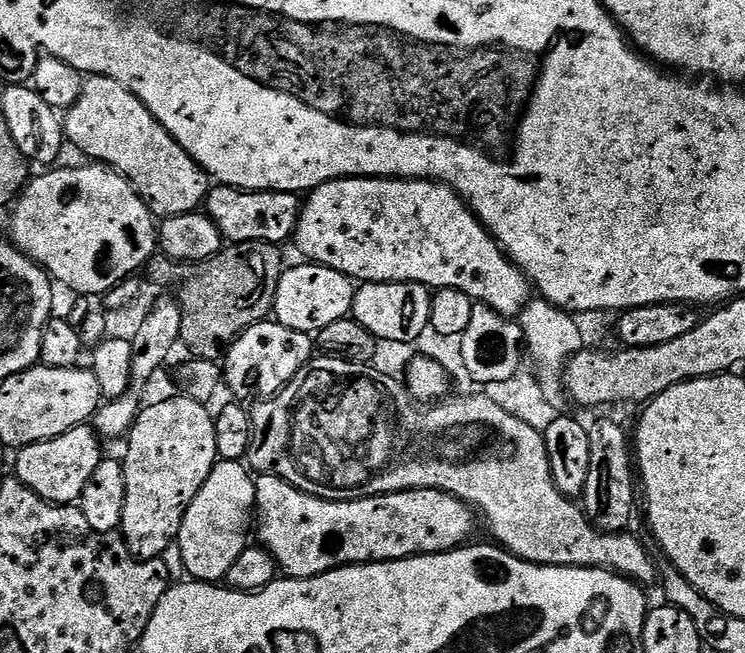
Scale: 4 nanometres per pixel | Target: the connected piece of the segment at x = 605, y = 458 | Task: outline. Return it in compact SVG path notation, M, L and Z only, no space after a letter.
M596 420L588 428L588 437L592 451L590 478L586 478L582 507L599 531L624 532L632 520L636 500L638 504L638 484L634 479L634 456L630 451L629 433L627 436L623 426L616 420Z

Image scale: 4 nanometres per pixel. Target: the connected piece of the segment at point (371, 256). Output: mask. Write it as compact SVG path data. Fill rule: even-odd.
M348 176L345 180L331 180L322 186L313 188L307 193L300 210L300 221L296 227L294 245L301 252L305 261L321 264L327 268L338 270L353 282L367 282L381 284L382 282L406 282L407 284L425 284L430 290L438 288L457 288L466 293L476 304L489 304L498 314L509 318L519 317L529 304L534 289L527 276L511 263L504 254L503 248L496 243L496 239L489 234L484 223L476 217L476 213L465 204L464 199L443 182L435 180L398 180L391 176Z

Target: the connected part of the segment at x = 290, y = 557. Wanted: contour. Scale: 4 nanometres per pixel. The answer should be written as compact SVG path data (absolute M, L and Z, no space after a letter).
M261 475L256 483L256 506L255 519L258 521L258 530L260 526L259 543L268 549L270 555L276 559L277 569L285 577L301 580L302 578L310 578L318 574L326 574L335 568L346 568L349 564L381 564L387 560L405 560L407 556L432 556L435 552L450 552L454 548L467 545L469 543L468 535L476 528L476 520L478 524L478 516L473 509L468 507L464 500L459 500L457 496L446 494L442 490L434 490L433 488L419 488L418 490L406 490L405 492L391 492L385 496L371 496L370 498L362 498L361 500L323 500L317 496L306 494L302 490L298 490L294 485L288 484L282 478L277 476Z

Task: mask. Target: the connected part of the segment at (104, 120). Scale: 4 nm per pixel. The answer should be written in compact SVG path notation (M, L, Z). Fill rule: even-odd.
M88 76L84 81L84 89L74 102L72 108L67 109L63 117L64 135L67 143L72 144L80 152L85 152L87 159L92 162L107 164L108 167L121 172L136 188L144 203L148 205L153 216L167 218L181 216L197 211L207 201L210 191L210 177L200 163L182 147L174 137L161 126L150 114L148 107L136 97L133 92L126 90L114 78L105 76Z

